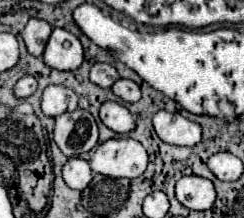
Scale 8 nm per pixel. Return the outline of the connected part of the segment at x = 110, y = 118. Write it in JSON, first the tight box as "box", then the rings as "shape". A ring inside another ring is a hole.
{"box":[99,102,135,134],"shape":[[[105,102],[101,106],[99,116],[101,116],[101,122],[117,134],[129,134],[135,130],[133,114],[119,102]]]}

